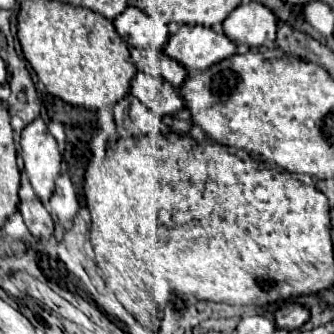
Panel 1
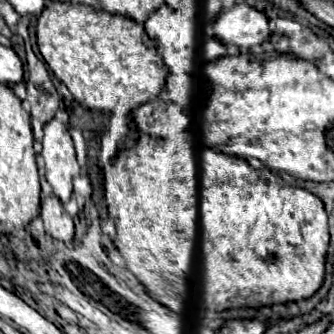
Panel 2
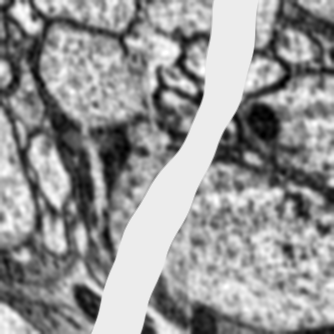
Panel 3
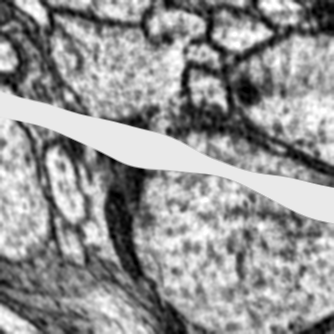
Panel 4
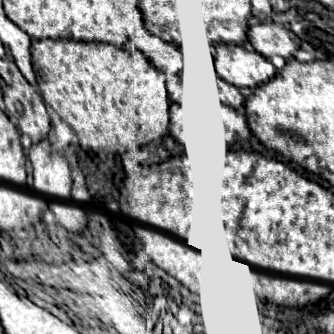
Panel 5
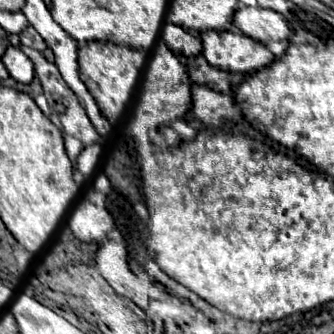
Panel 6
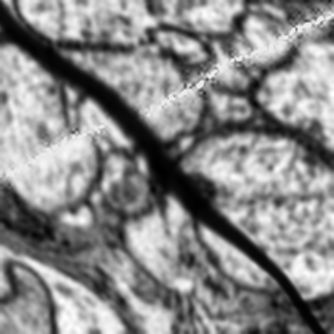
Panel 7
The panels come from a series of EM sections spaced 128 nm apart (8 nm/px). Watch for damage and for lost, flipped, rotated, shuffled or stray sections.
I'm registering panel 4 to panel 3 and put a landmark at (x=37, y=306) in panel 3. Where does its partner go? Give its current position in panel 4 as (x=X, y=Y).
(x=43, y=314)

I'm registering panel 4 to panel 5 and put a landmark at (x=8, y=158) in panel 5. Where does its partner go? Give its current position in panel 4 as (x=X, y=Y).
(x=30, y=161)

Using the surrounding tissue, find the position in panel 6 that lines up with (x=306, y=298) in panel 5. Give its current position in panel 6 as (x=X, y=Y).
(x=290, y=311)

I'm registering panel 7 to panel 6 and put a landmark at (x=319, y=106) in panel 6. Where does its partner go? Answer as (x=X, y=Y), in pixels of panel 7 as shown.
(x=324, y=95)

